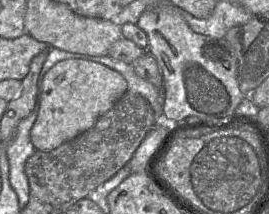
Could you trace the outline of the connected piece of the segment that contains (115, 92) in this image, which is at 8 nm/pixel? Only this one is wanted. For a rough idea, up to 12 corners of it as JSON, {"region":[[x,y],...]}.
{"region":[[87,59],[44,77],[31,129],[36,151],[90,130],[126,92]]}

